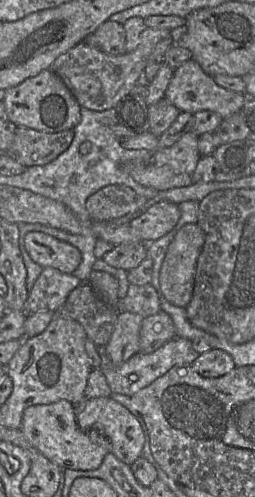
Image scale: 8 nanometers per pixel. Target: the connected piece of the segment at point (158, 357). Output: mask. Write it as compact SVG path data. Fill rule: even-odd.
M179 336L169 340L152 353L136 353L120 366L112 365L104 354L104 347L100 347L100 349L102 350L102 364L100 369L106 377L112 393L124 394L129 397L150 385L157 378L163 376L174 365L180 363L191 365L200 355L193 349L191 340Z

